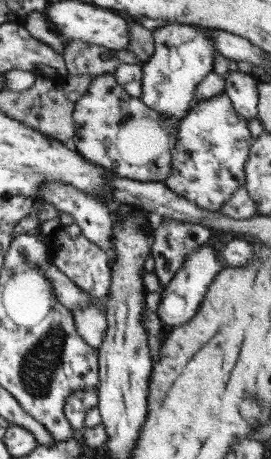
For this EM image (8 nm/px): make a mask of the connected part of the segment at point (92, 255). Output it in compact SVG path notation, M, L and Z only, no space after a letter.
M75 223L60 226L49 240L51 244L49 262L75 286L93 298L105 297L110 285L110 268L107 266L107 256L99 246L87 241Z

